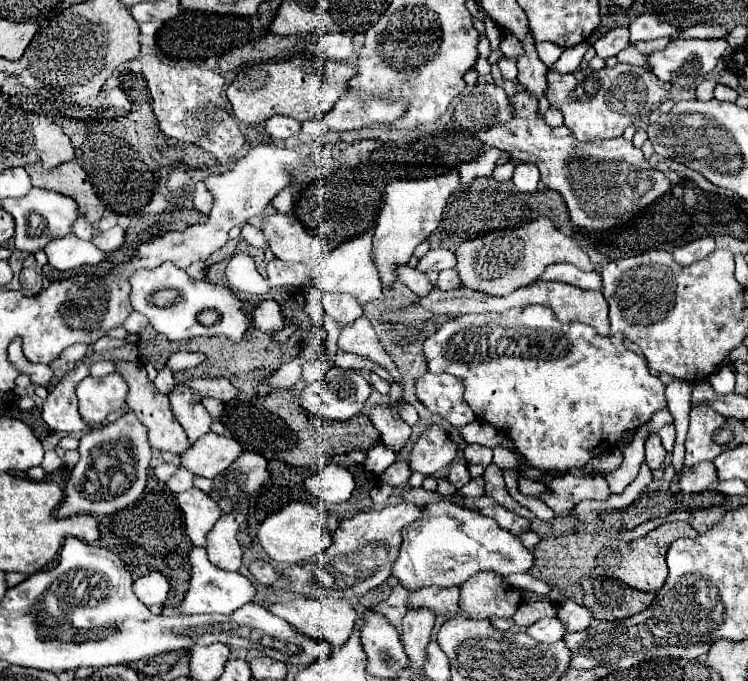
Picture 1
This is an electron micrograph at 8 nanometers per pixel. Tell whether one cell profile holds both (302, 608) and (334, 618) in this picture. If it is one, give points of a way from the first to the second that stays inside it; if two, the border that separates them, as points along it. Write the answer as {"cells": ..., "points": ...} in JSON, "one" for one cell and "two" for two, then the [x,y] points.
{"cells":"one","points":[[330,620]]}

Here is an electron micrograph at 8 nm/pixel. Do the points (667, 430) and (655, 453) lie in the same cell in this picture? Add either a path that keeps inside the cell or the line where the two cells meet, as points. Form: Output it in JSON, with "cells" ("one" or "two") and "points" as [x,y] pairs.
{"cells":"two","points":[[657,432],[657,434],[660,436],[662,445],[664,446],[664,449],[666,449],[667,452]]}

